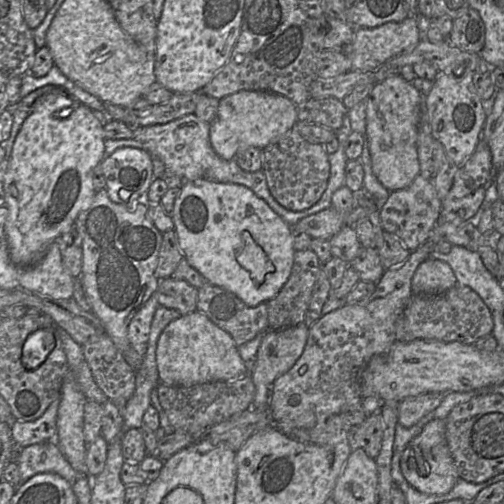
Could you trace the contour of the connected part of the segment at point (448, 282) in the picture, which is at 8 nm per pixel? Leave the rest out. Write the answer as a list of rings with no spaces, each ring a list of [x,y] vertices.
[[[427,258],[412,277],[413,294],[441,294],[457,284],[450,265],[442,260]]]

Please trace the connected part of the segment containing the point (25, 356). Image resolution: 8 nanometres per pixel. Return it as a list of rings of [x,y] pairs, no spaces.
[[[38,329],[26,339],[21,361],[27,370],[34,370],[42,365],[55,347],[55,335],[52,329]]]

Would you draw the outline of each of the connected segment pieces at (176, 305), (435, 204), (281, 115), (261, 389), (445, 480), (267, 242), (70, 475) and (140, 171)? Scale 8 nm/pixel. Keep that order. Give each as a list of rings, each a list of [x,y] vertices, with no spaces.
[[[164,278],[159,281],[155,295],[159,305],[177,310],[181,315],[197,310],[198,289],[186,281]]]
[[[418,174],[409,186],[392,191],[387,201],[380,207],[381,227],[395,235],[410,252],[413,252],[431,235],[440,217],[441,204],[433,185]]]
[[[241,90],[219,100],[217,113],[209,123],[213,150],[225,160],[234,159],[239,150],[266,148],[285,135],[297,122],[296,105],[287,97],[269,91]]]
[[[304,322],[277,331],[268,330],[262,339],[257,352],[257,360],[249,374],[255,386],[253,405],[256,410],[270,409],[272,387],[277,378],[288,372],[302,355],[308,337],[309,327]]]
[[[434,419],[424,426],[402,453],[400,466],[407,482],[422,493],[442,495],[453,489],[460,477],[446,441],[445,420]]]
[[[198,179],[183,182],[171,214],[184,258],[212,285],[235,294],[249,307],[274,298],[288,280],[293,263],[292,226],[246,186]]]
[[[47,441],[22,448],[16,459],[21,484],[39,473],[55,473],[74,483],[79,474],[64,457],[55,441]]]
[[[122,147],[100,163],[109,199],[135,211],[138,198],[148,193],[153,176],[152,156],[146,150]]]

